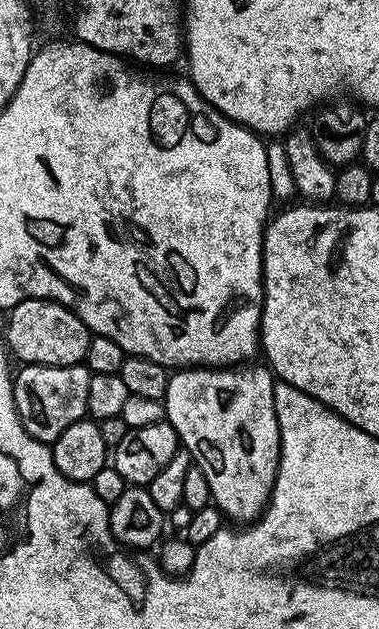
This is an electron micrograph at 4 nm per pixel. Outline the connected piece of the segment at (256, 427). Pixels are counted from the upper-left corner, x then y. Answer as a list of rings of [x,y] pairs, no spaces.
[[[235,365],[233,367],[187,367],[178,369],[171,374],[168,381],[168,389],[164,400],[164,419],[171,423],[178,434],[179,444],[189,453],[193,466],[198,467],[208,477],[208,489],[210,498],[215,507],[222,512],[227,520],[235,519],[238,525],[246,525],[257,520],[262,512],[266,510],[270,502],[270,494],[276,481],[278,472],[278,458],[280,457],[280,429],[276,421],[276,405],[274,404],[274,384],[276,376],[269,366],[254,367],[255,365]]]

